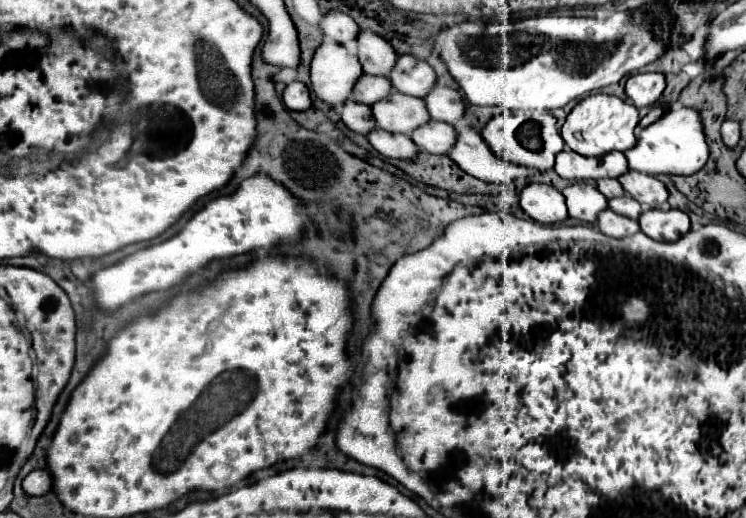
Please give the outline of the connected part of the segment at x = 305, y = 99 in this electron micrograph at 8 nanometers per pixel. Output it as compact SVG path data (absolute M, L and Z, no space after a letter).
M290 82L284 90L284 104L288 110L308 110L312 106L312 100L310 100L310 92L308 88L302 84L302 82Z

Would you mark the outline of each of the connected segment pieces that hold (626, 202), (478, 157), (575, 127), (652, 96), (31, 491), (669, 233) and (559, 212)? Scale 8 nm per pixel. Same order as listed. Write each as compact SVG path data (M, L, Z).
M620 196L620 198L612 198L612 200L608 202L608 206L610 206L610 210L614 210L616 214L628 216L628 218L632 218L632 220L636 220L636 218L640 216L640 212L642 212L640 204L638 204L638 202L636 202L632 196Z
M458 126L458 136L448 156L466 174L486 182L494 182L494 184L504 184L506 180L516 180L516 178L524 178L532 174L532 170L524 166L514 166L514 164L498 160L488 150L482 136L474 132L472 128L464 128L464 126Z
M592 94L584 100L580 100L572 112L566 116L566 122L562 126L562 140L572 152L578 152L582 156L602 156L606 152L618 150L626 152L634 148L636 134L634 128L640 122L638 110L632 104L626 104L618 96L610 94Z
M634 74L626 82L626 94L632 98L636 108L654 106L664 92L664 74Z
M34 470L22 480L22 490L28 496L44 496L52 488L52 478L46 470Z
M646 210L640 216L640 228L646 236L662 242L674 242L690 230L690 220L680 210Z
M530 184L520 194L522 210L536 222L556 224L568 218L566 200L552 184Z

